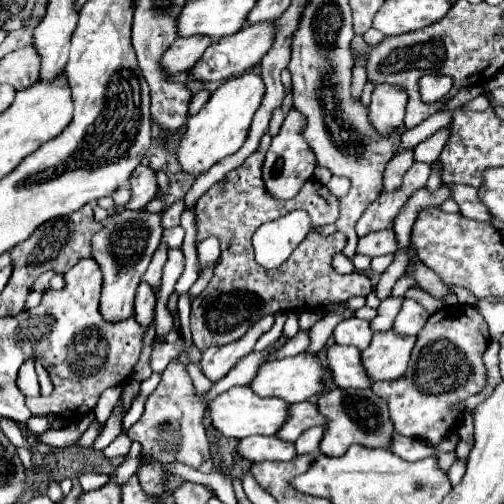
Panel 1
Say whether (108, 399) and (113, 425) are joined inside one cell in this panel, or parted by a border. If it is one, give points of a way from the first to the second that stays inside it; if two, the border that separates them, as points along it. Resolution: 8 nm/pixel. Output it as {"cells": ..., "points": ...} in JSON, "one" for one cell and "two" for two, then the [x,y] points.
{"cells":"two","points":[[103,427],[108,421],[108,418],[110,418],[110,416],[112,415],[112,412],[116,407],[116,404],[118,403],[118,401],[120,401]]}

